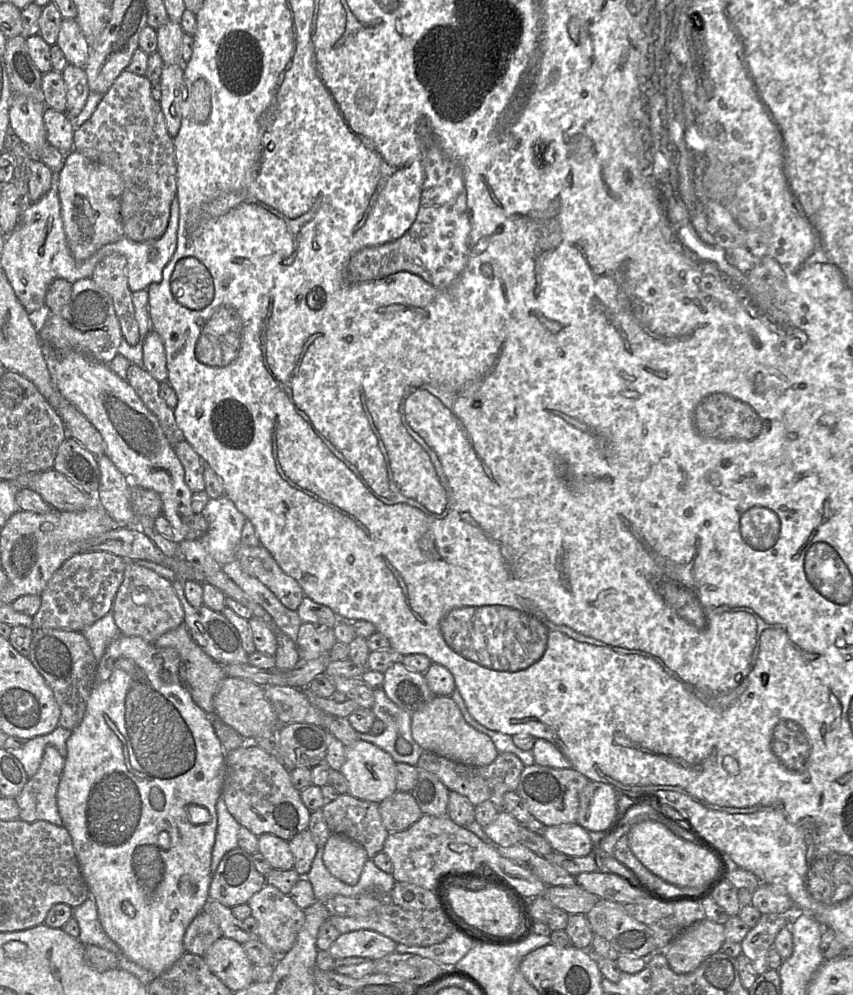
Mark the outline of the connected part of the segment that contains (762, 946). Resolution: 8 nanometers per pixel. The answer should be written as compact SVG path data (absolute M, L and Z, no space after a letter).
M793 912L762 914L741 942L742 953L751 961L757 975L769 969L768 950L783 927L790 926Z

